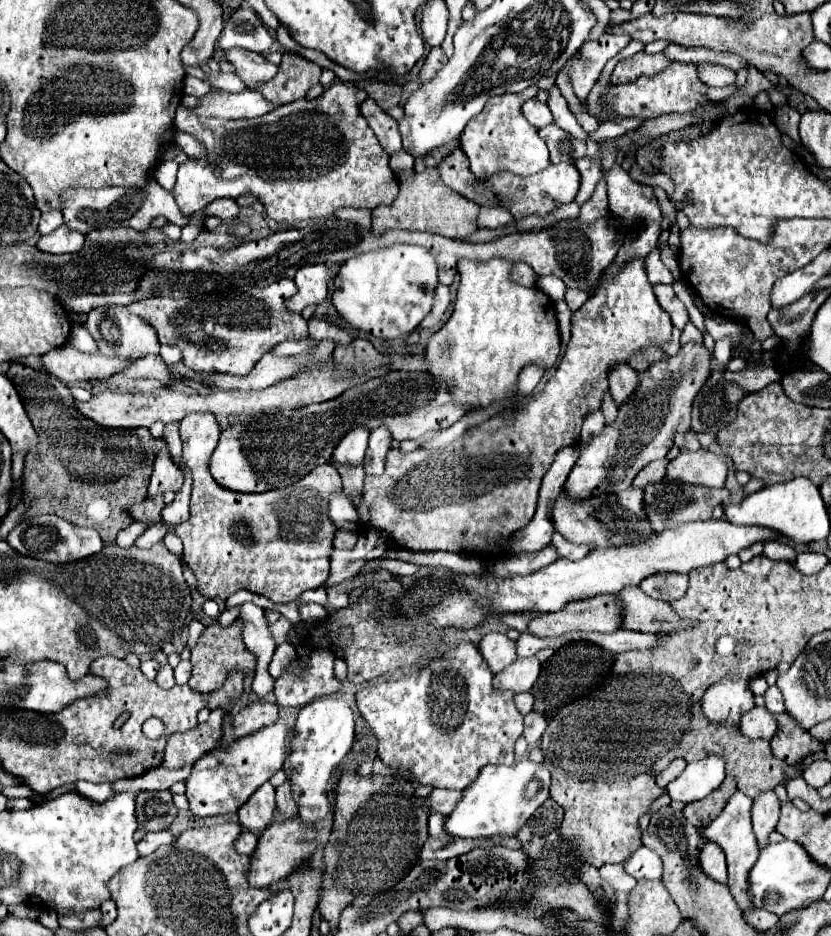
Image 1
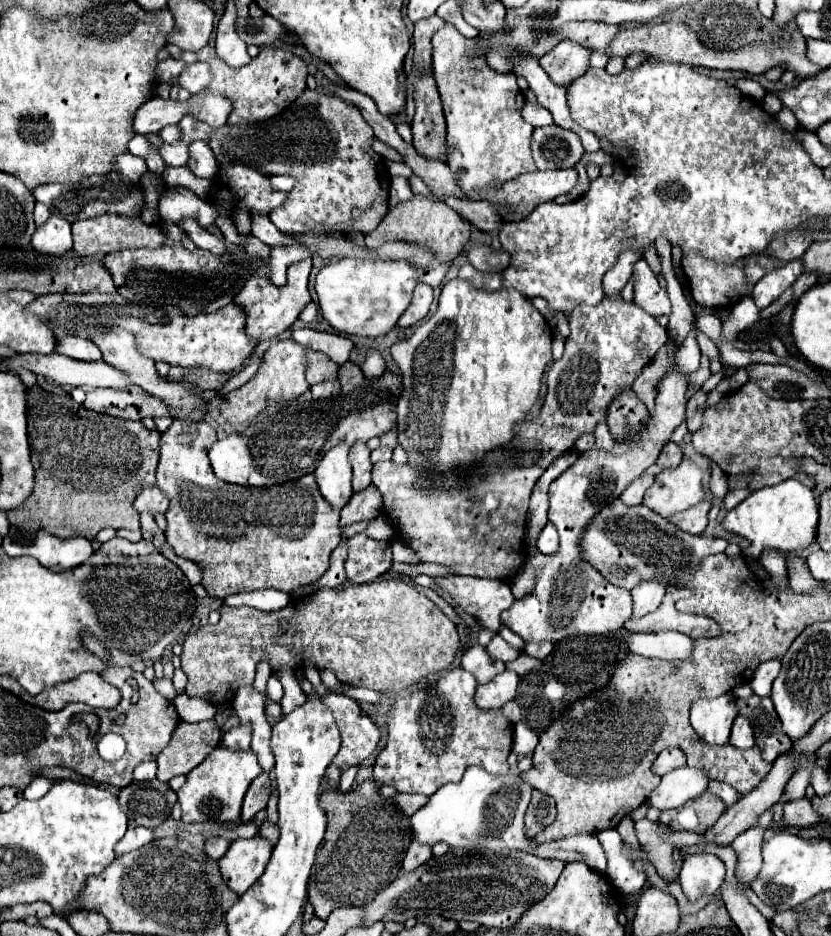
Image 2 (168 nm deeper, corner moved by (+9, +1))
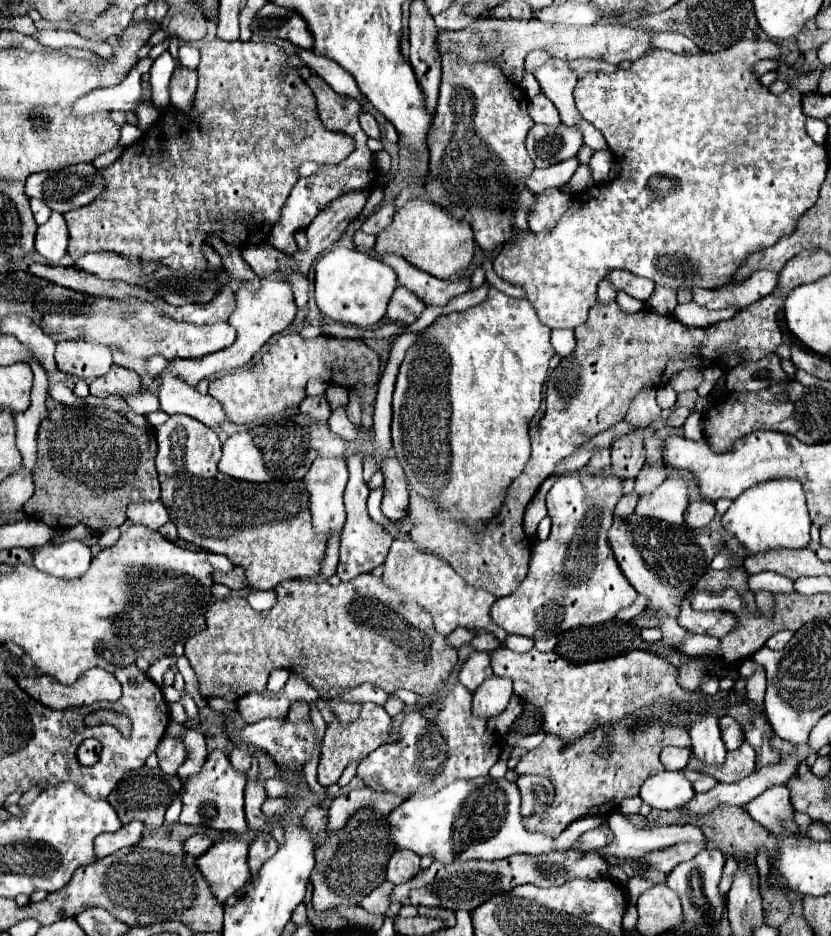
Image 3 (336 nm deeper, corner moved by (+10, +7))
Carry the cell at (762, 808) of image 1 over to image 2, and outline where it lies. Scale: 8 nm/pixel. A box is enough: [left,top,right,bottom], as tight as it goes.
[732,825,764,885]

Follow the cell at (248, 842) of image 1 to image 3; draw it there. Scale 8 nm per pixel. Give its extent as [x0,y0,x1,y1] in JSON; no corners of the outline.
[183,835,213,857]

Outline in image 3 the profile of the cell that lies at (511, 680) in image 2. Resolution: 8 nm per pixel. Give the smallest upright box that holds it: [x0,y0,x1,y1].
[473,677,513,717]

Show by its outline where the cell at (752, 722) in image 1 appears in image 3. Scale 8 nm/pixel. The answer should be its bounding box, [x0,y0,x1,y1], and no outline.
[719,717,745,751]

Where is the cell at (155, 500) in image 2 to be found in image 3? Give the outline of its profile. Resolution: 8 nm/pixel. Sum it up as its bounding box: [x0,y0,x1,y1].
[127,501,169,531]

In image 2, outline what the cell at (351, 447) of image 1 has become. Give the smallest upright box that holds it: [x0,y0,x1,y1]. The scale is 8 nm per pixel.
[314,443,352,509]

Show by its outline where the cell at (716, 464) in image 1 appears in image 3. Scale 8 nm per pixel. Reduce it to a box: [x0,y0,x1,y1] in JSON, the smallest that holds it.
[635,471,689,525]

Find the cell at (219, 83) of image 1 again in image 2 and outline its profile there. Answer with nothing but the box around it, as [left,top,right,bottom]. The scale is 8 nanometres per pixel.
[178,61,210,95]

